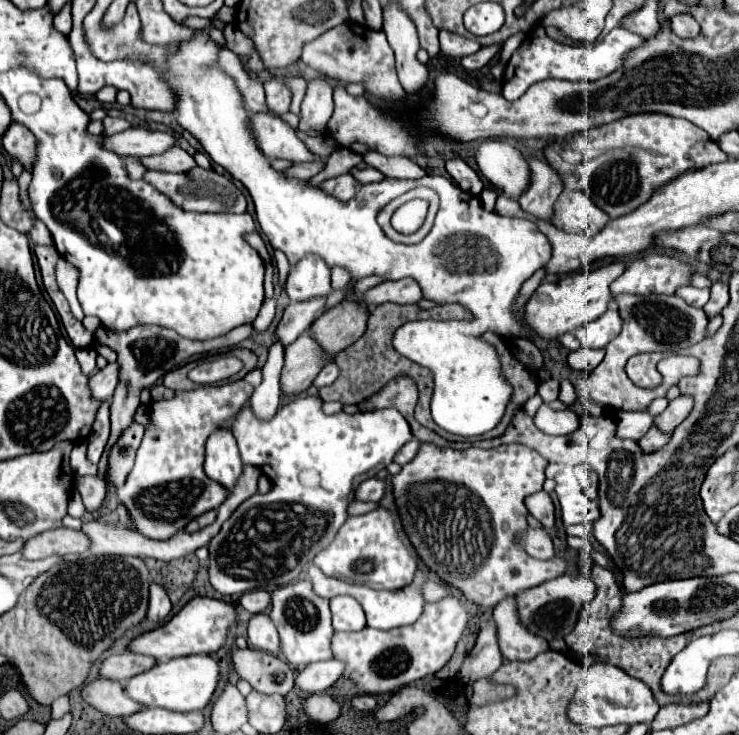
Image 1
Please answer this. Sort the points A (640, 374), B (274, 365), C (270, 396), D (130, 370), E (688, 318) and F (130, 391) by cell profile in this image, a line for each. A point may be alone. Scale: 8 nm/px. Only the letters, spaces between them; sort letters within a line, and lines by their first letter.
A
B C
D F
E

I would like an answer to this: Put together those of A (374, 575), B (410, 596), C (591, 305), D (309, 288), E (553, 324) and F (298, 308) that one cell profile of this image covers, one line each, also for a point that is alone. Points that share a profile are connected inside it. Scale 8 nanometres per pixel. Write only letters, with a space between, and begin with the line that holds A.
A
B
C E
D
F

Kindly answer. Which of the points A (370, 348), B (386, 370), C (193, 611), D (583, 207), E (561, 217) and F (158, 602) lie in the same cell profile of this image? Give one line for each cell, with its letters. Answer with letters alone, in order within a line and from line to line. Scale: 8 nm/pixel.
A B
C
D E
F

